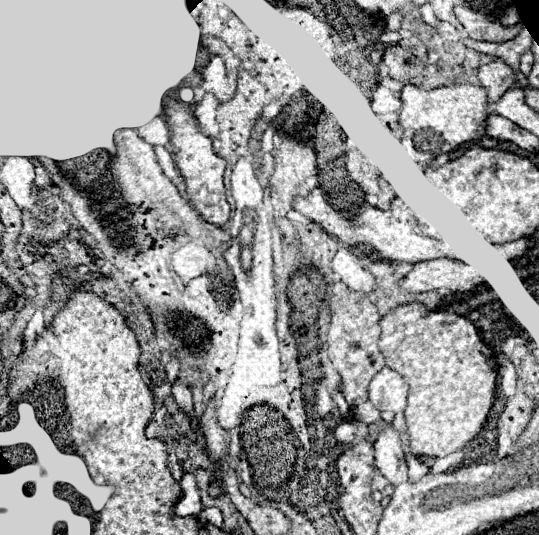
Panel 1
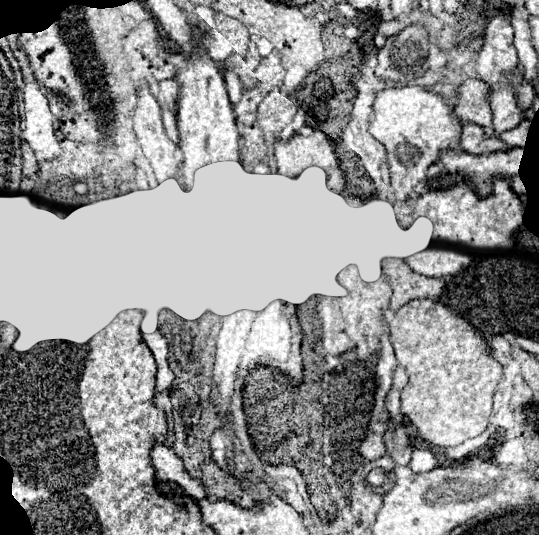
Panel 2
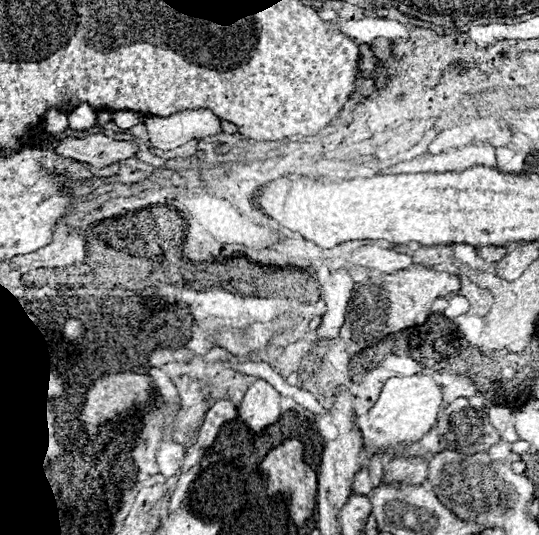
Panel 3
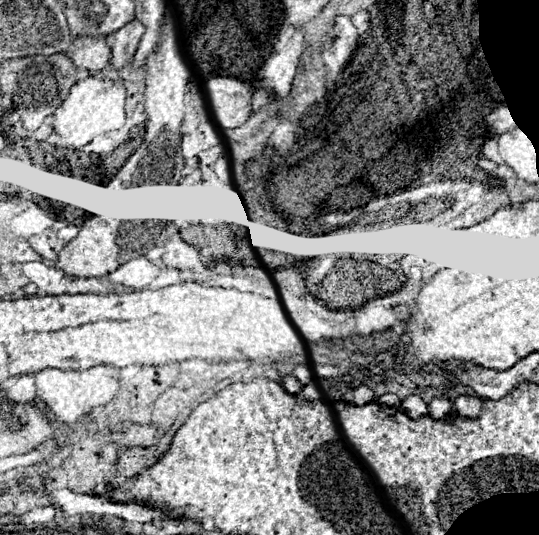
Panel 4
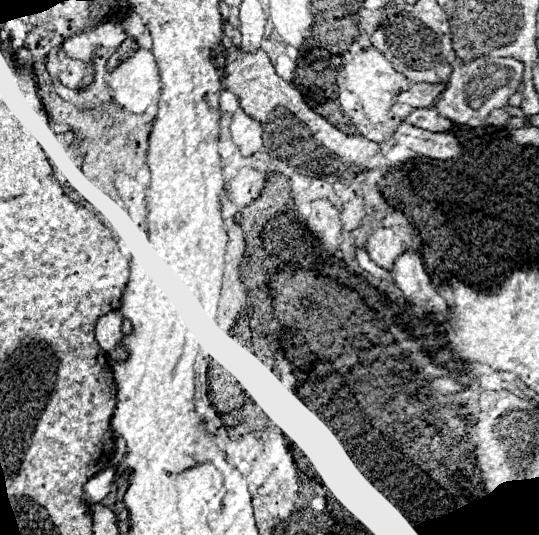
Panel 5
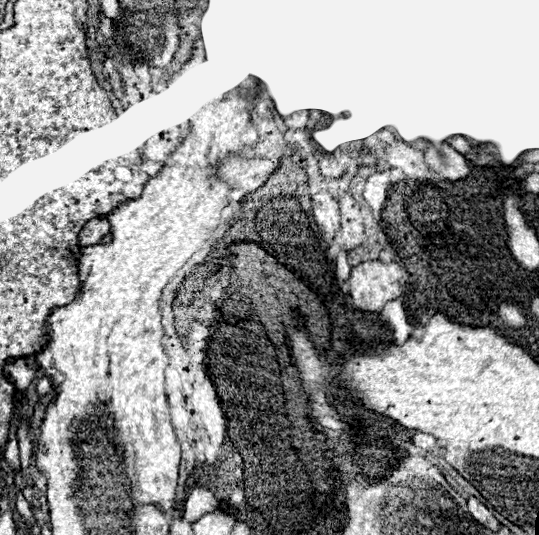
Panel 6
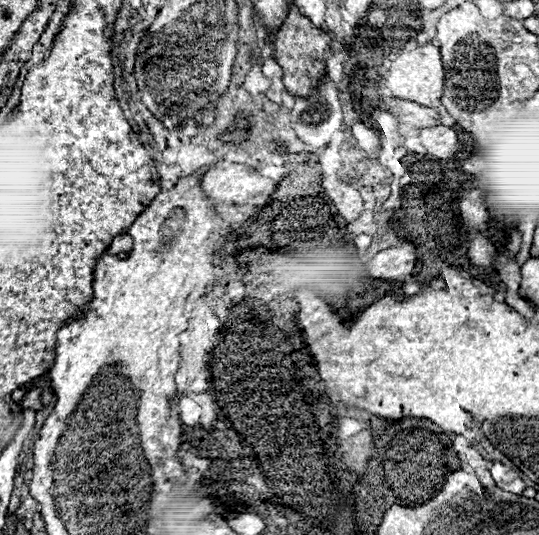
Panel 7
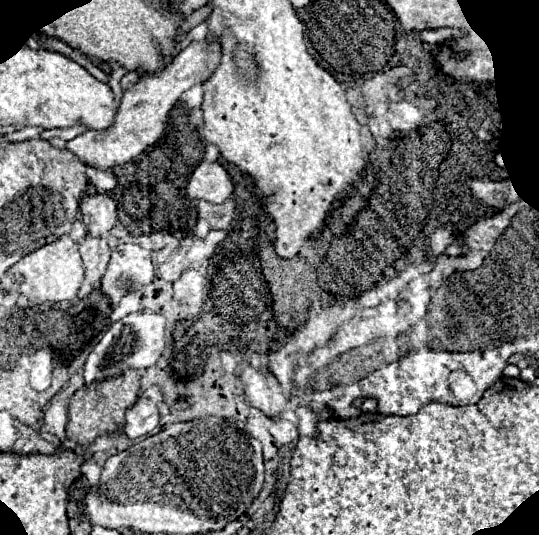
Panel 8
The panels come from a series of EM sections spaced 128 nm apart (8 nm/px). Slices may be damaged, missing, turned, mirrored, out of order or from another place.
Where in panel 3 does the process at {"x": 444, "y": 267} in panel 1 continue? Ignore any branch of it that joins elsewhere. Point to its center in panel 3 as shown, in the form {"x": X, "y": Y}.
{"x": 260, "y": 405}

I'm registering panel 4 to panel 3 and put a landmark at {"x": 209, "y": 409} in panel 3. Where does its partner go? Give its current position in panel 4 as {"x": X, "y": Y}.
{"x": 292, "y": 87}

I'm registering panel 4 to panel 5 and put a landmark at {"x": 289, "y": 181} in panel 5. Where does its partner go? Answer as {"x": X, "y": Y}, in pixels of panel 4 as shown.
{"x": 180, "y": 231}

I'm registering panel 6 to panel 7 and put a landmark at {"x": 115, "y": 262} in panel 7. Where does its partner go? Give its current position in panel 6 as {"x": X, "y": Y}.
{"x": 89, "y": 245}

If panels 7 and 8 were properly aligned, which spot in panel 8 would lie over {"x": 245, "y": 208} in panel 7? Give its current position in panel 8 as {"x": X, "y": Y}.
{"x": 255, "y": 340}

